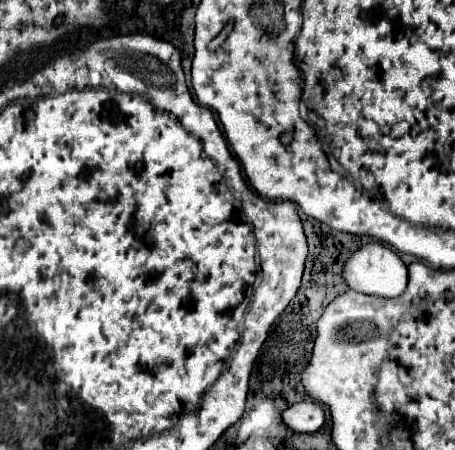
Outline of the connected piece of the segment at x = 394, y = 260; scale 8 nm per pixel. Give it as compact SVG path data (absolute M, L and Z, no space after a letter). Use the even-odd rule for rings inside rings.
M368 242L358 252L354 252L344 264L344 278L348 286L362 294L374 294L382 298L396 298L408 286L408 268L406 264L386 246L378 242Z

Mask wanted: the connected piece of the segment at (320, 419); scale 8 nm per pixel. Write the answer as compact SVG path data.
M302 400L286 408L282 412L282 420L294 432L316 432L324 424L326 416L322 404L314 400Z

